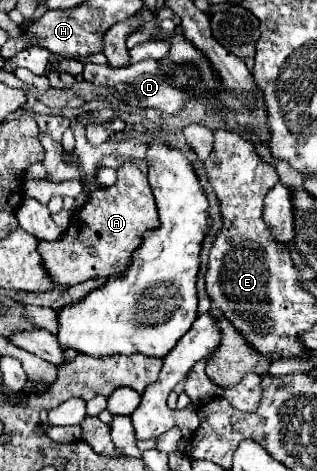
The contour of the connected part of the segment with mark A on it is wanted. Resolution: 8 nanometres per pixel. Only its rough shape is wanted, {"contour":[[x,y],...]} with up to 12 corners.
{"contour":[[136,164],[38,252],[56,284],[128,270],[160,224]]}

